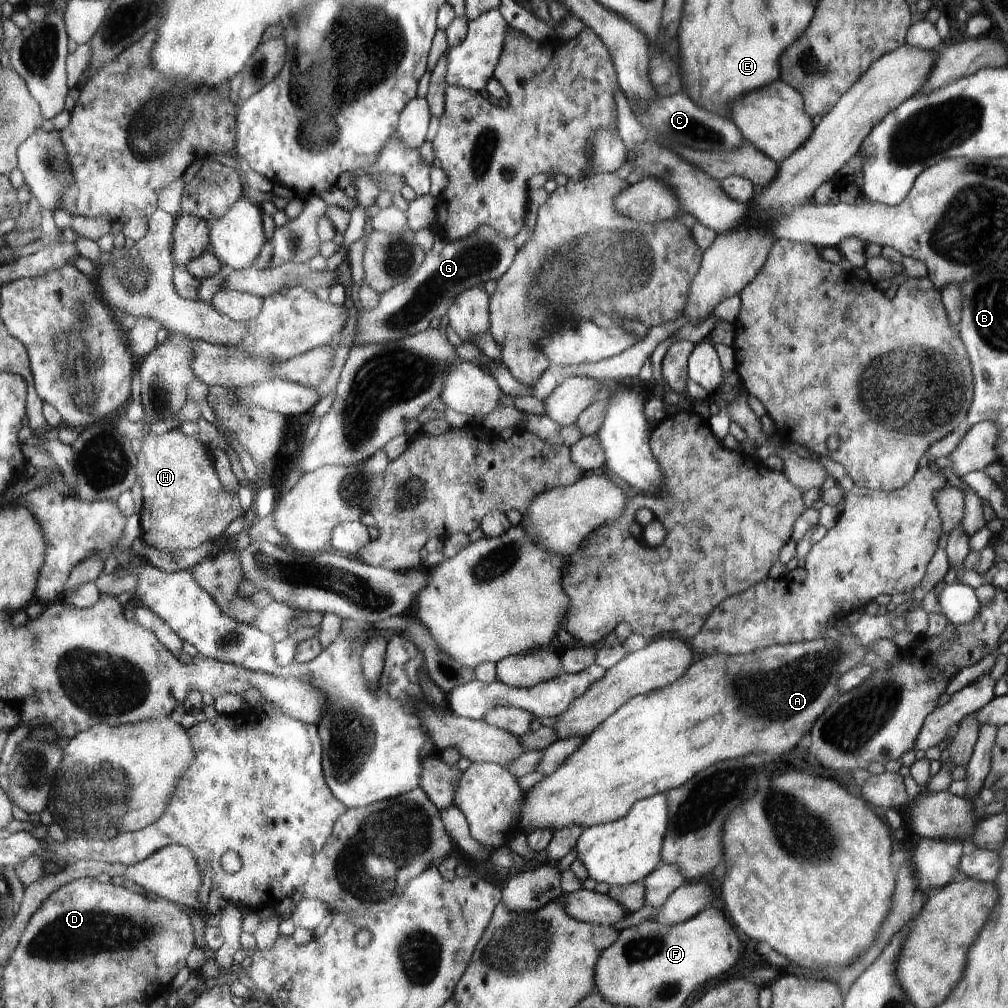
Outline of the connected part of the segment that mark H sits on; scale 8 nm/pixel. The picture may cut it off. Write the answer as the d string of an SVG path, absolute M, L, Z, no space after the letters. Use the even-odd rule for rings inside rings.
M180 428L172 429L163 435L147 435L142 440L142 448L138 452L138 482L142 487L142 508L139 514L141 524L140 538L150 546L167 552L178 552L198 548L207 544L209 540L218 539L220 534L228 528L242 514L242 506L238 502L238 495L228 493L220 484L220 478L214 470L210 454L204 450L196 438L182 433Z

